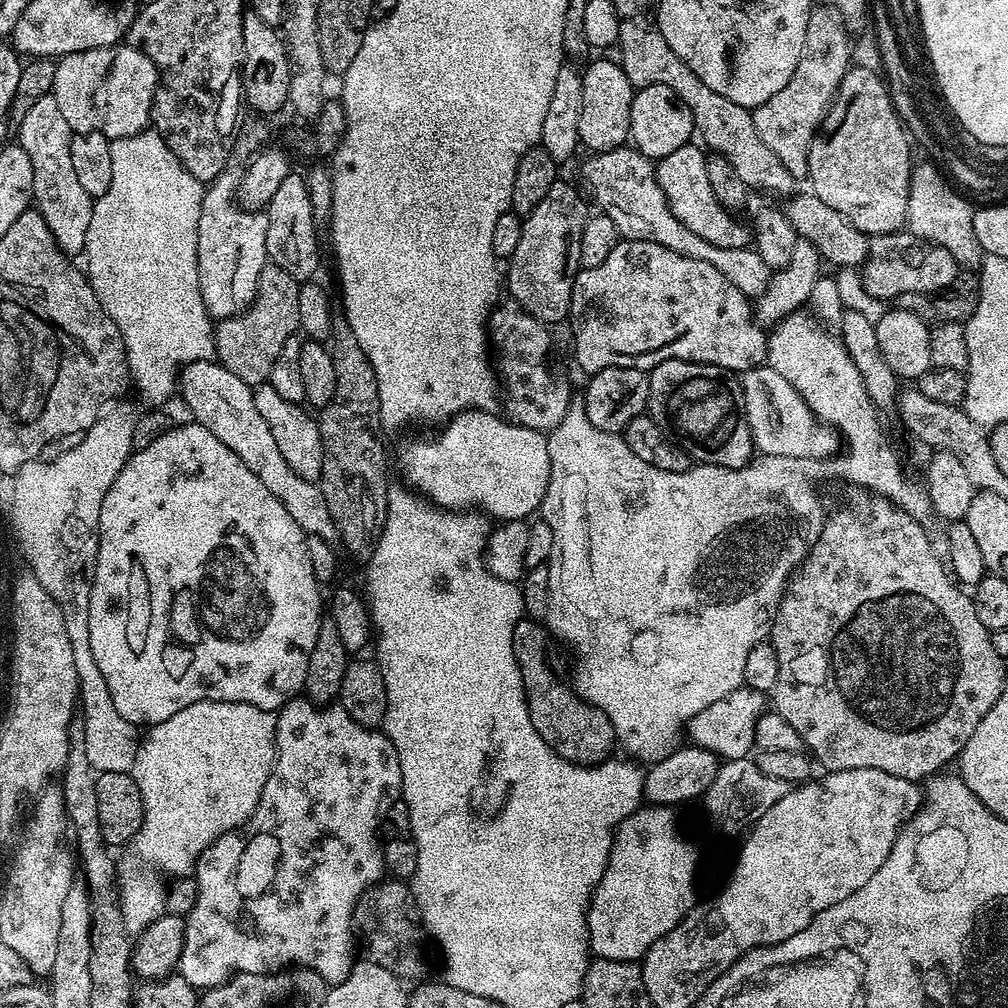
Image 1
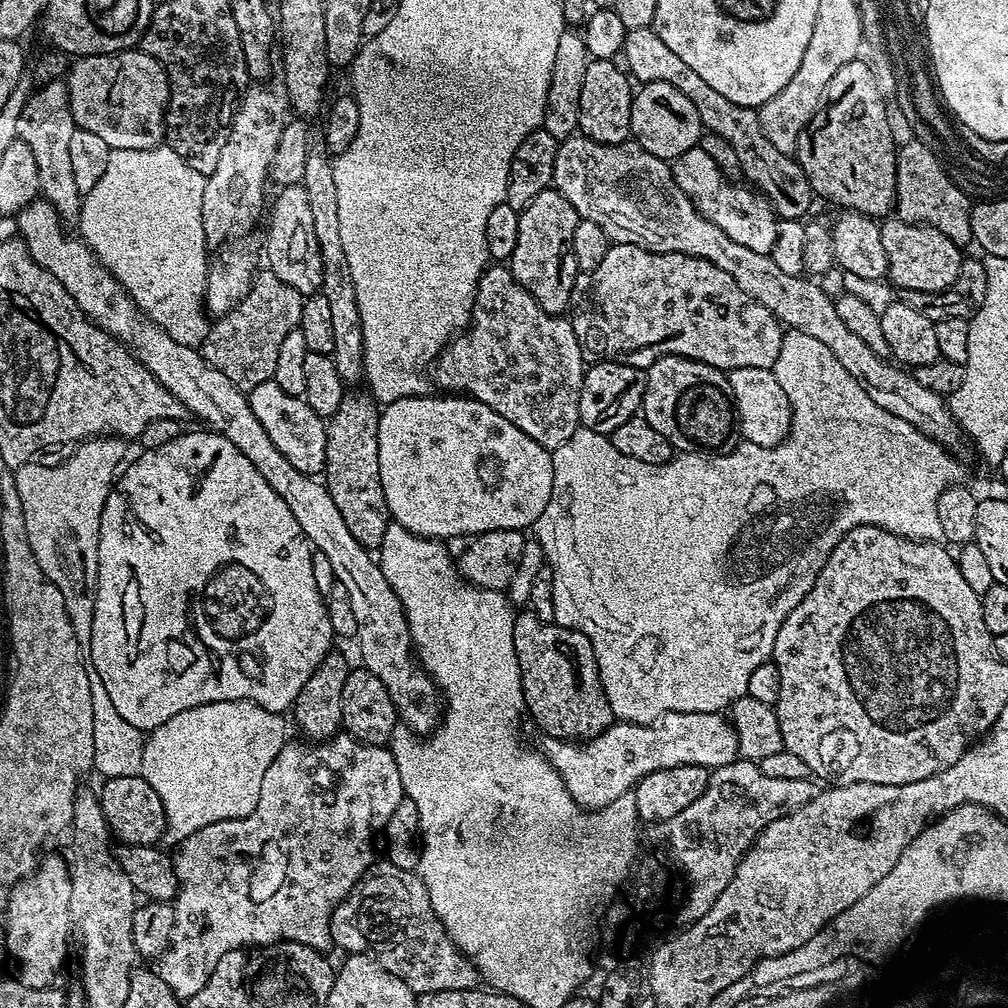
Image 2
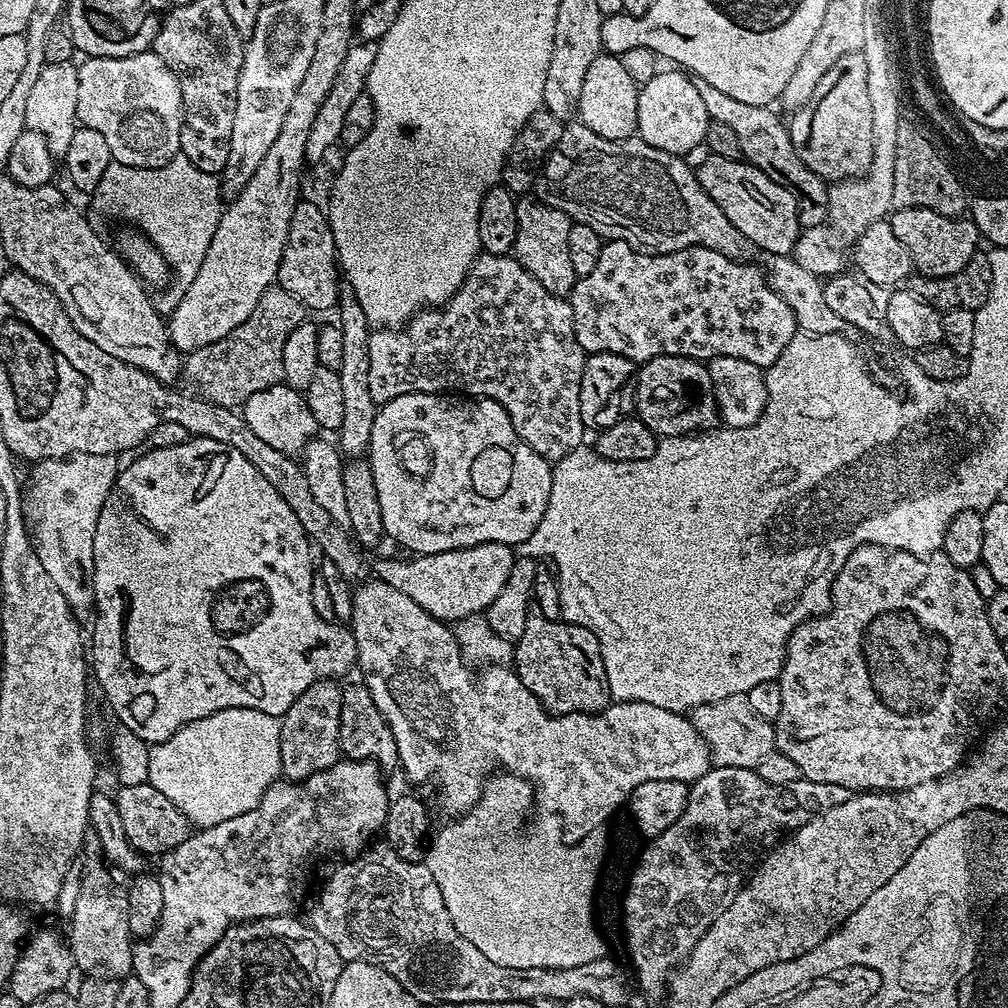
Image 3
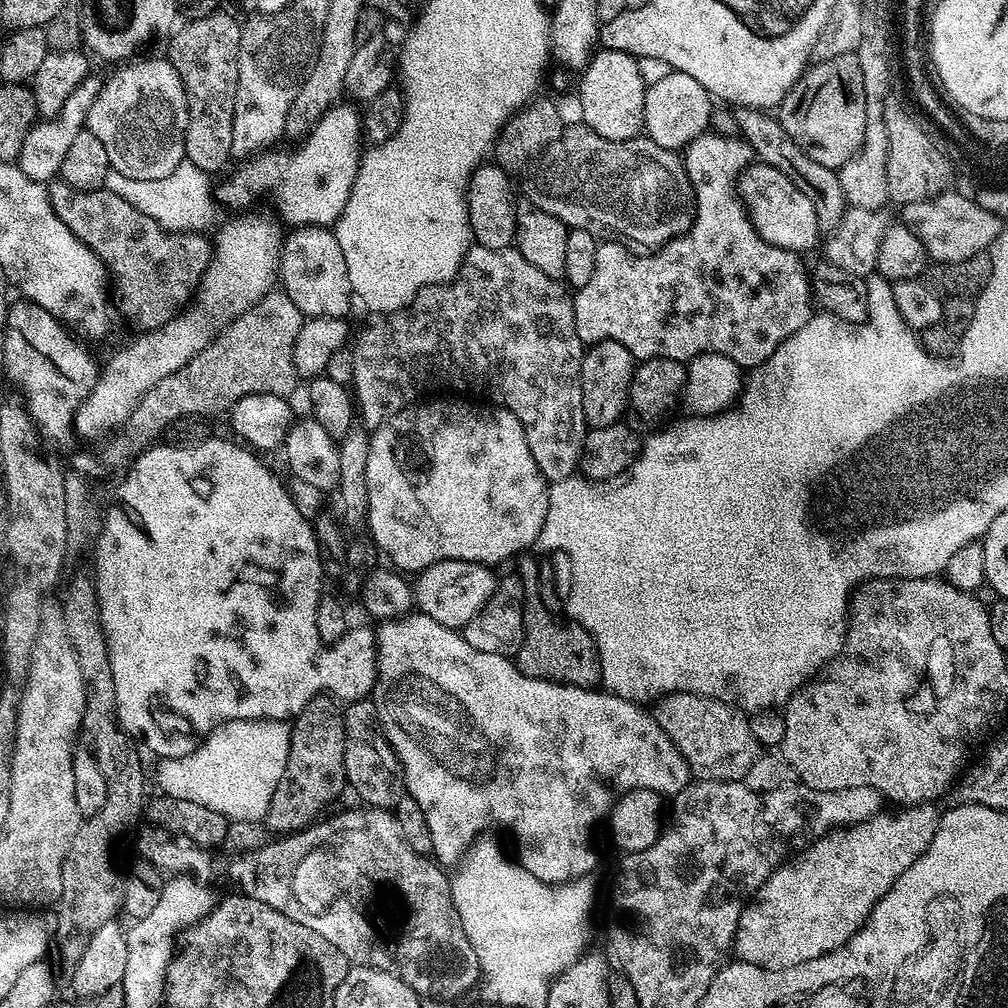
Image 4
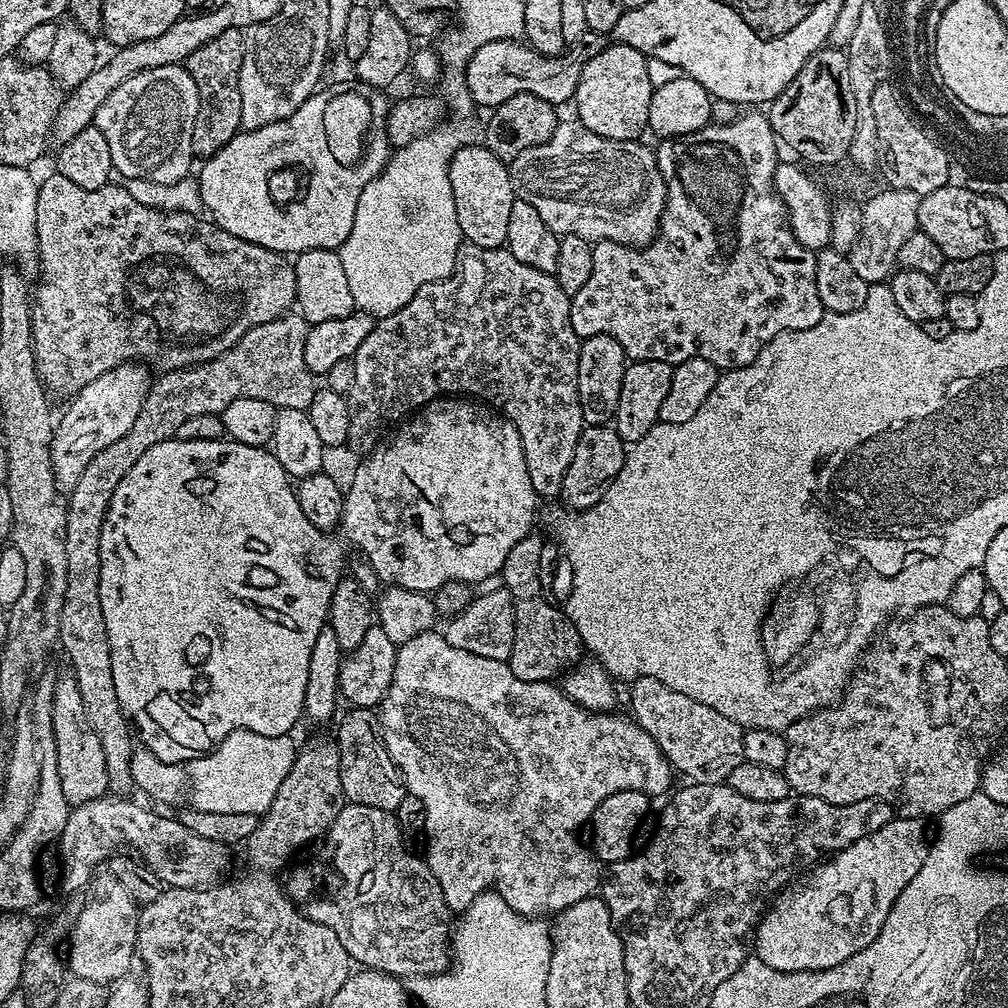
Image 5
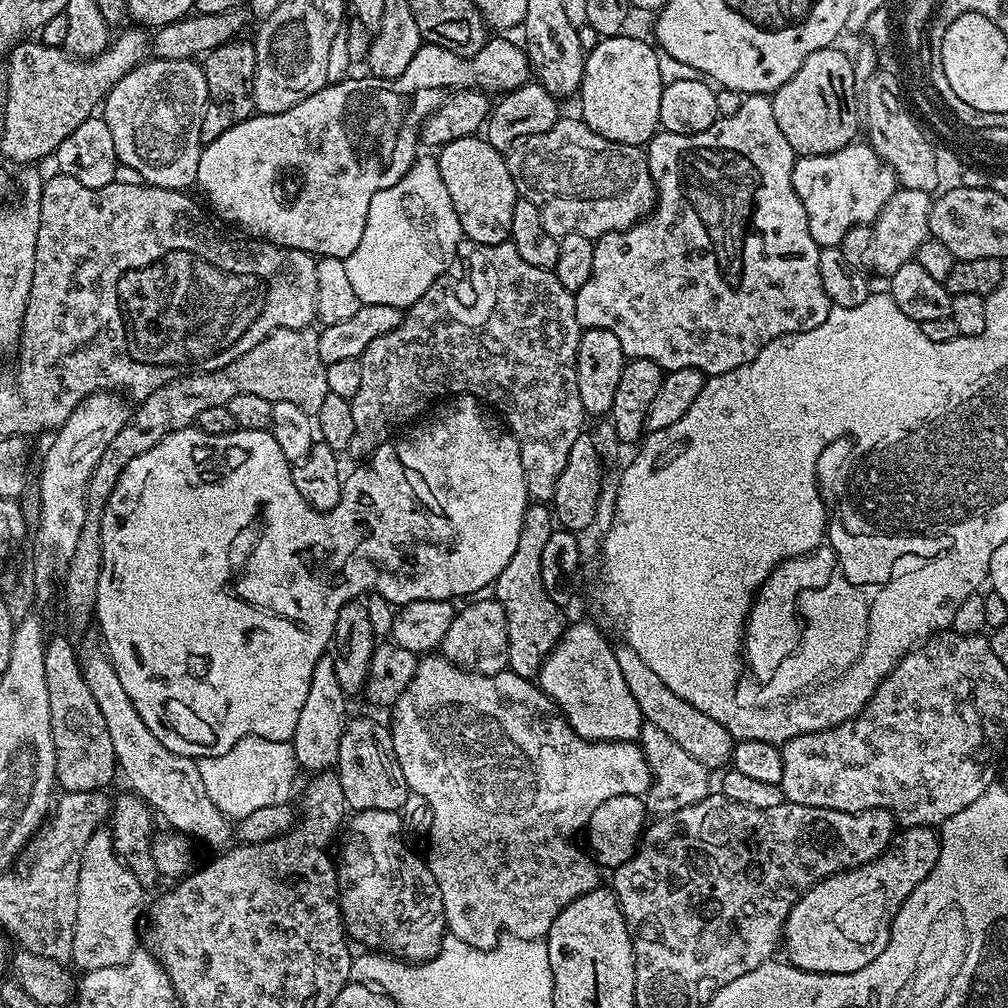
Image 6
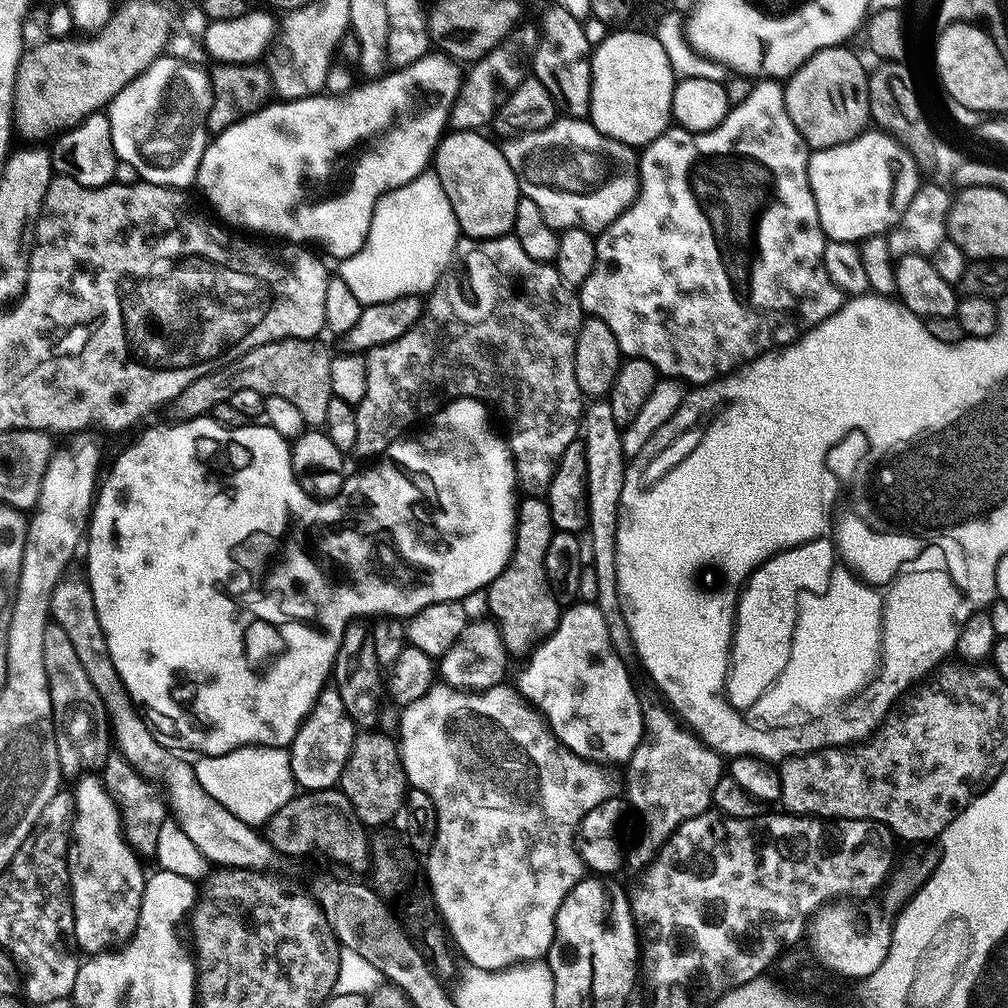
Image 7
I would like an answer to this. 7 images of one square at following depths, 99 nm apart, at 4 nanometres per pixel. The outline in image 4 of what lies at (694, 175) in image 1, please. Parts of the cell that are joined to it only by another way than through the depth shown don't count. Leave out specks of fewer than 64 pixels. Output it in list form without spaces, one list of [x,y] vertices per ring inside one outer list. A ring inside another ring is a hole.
[[[759,162],[749,163],[748,167],[739,173],[740,188],[738,184],[738,196],[747,211],[748,219],[752,221],[756,232],[766,242],[770,242],[779,248],[785,248],[787,252],[804,254],[807,248],[816,244],[818,229],[816,227],[816,215],[814,206],[802,190],[798,190],[776,168]]]

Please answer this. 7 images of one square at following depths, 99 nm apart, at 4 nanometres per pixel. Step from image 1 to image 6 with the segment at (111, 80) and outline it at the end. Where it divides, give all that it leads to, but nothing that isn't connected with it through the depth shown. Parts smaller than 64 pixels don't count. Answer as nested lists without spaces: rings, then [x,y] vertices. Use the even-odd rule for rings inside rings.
[[[148,58],[110,89],[102,105],[102,119],[114,134],[119,163],[133,167],[149,185],[188,190],[196,184],[202,151],[200,131],[207,107],[208,87],[199,63]]]

